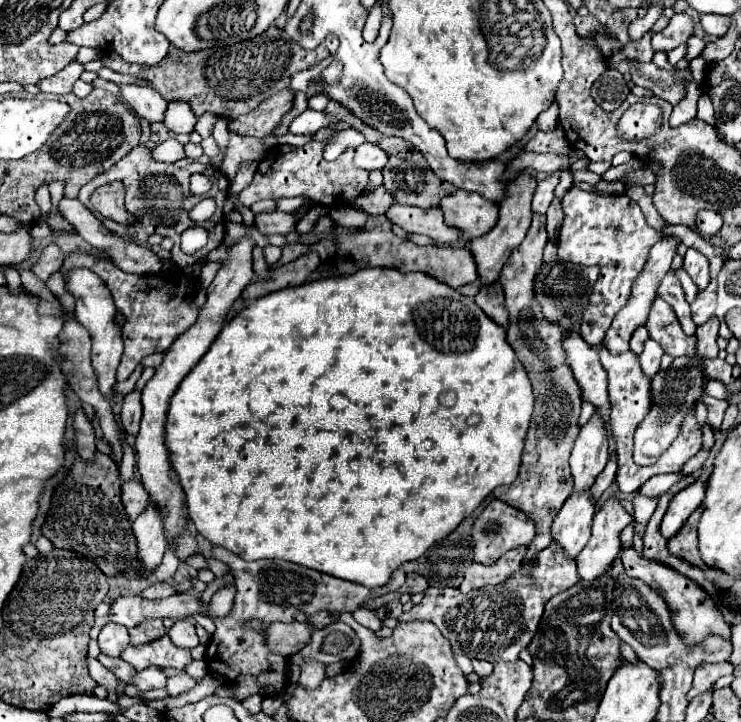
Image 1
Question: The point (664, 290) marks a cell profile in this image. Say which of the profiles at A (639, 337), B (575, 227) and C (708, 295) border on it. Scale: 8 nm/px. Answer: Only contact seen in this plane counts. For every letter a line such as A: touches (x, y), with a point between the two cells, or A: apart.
A: apart
B: apart
C: touches (691, 316)

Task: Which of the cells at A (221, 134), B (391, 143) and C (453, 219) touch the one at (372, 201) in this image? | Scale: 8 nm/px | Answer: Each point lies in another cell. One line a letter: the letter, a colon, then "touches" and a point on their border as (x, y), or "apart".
A: apart
B: apart
C: apart

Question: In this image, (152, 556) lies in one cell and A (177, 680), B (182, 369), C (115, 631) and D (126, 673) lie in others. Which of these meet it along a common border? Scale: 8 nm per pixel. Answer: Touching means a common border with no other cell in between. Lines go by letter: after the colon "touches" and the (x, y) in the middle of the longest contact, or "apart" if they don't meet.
A: apart
B: touches (163, 519)
C: apart
D: apart

